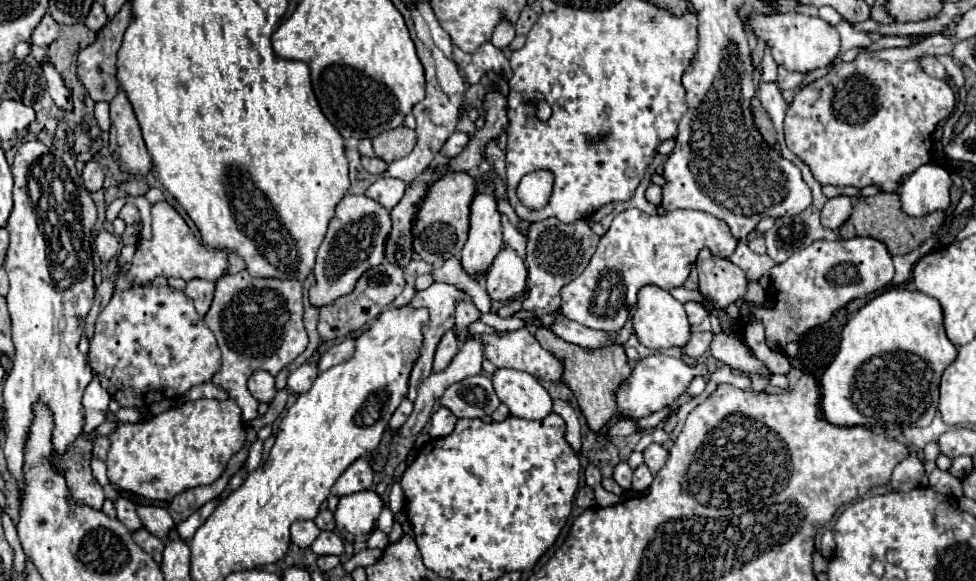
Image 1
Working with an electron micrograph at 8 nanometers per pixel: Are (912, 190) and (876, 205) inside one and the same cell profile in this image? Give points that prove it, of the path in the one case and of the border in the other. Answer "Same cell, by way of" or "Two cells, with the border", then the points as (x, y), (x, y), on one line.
Two cells, with the border (900, 193), (903, 212), (905, 212), (905, 214), (908, 214), (909, 216), (921, 217), (926, 216), (927, 214), (931, 214), (931, 212), (945, 211)

